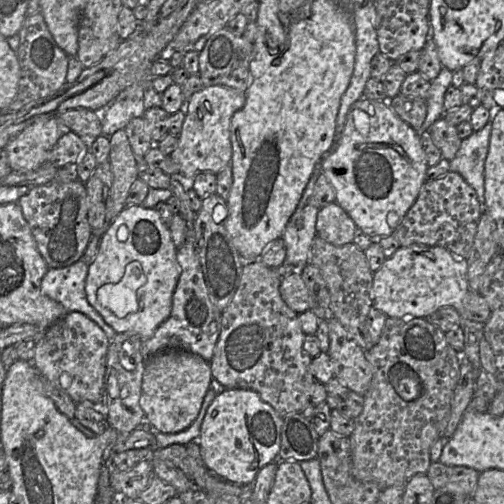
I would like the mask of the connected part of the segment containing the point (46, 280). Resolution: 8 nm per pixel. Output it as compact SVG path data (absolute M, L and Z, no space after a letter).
M81 259L64 268L49 269L41 280L41 292L60 303L66 312L79 312L89 317L104 332L109 343L116 332L90 305L85 292L89 266Z

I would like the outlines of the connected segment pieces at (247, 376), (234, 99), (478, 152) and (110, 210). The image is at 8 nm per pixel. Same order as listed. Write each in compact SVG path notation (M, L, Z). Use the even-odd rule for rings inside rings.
M261 260L243 266L238 288L222 312L221 331L210 367L212 378L226 389L251 389L284 418L290 413L302 412L310 404L315 378L312 374L313 358L303 348L306 335L301 329L298 314L281 297L279 286L282 279L275 269L266 266Z
M221 85L203 87L183 105L185 119L176 149L170 154L184 177L194 178L202 172L217 174L232 160L231 119L246 103L246 92Z
M488 121L481 130L474 131L468 138L462 140L455 158L450 161L450 171L459 173L475 189L482 213L486 207L485 162L492 128L493 121Z
M118 130L109 137L109 140L109 162L113 180L106 209L108 227L127 207L126 199L130 188L138 179L138 159L143 159L134 155L125 130Z

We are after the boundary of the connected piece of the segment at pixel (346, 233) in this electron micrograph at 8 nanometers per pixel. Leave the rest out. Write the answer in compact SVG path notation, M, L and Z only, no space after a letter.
M337 202L322 207L317 215L317 236L335 245L342 246L354 241L356 224Z

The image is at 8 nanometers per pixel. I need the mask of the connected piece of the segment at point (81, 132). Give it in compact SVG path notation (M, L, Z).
M71 109L60 114L57 119L86 143L92 143L102 135L102 123L95 111L90 109Z

